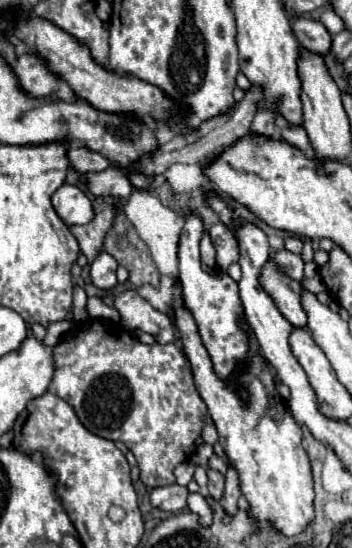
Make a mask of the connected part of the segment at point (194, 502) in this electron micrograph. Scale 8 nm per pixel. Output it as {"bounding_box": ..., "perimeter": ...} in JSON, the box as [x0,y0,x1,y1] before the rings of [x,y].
{"bounding_box":[187,494,213,526],"perimeter":[[[189,494],[189,498],[187,498],[187,508],[189,508],[191,512],[199,514],[201,524],[205,524],[205,526],[211,524],[213,512],[211,512],[211,508],[207,506],[207,500],[205,500],[201,494]]]}

